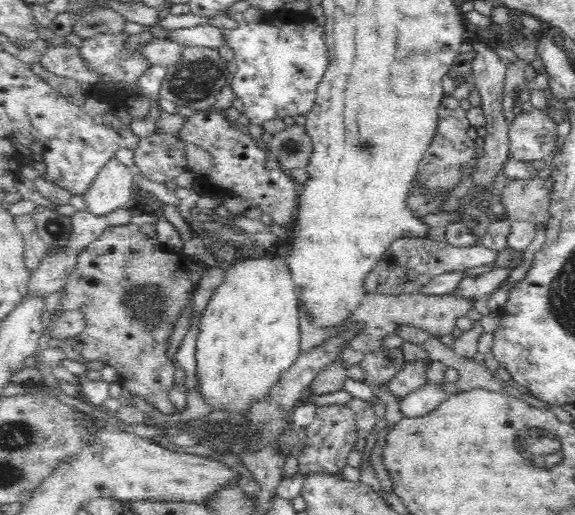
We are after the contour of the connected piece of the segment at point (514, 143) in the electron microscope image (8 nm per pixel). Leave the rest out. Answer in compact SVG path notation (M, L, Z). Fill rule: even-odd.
M546 109L524 110L510 125L511 159L532 163L549 156L555 149L557 123Z

